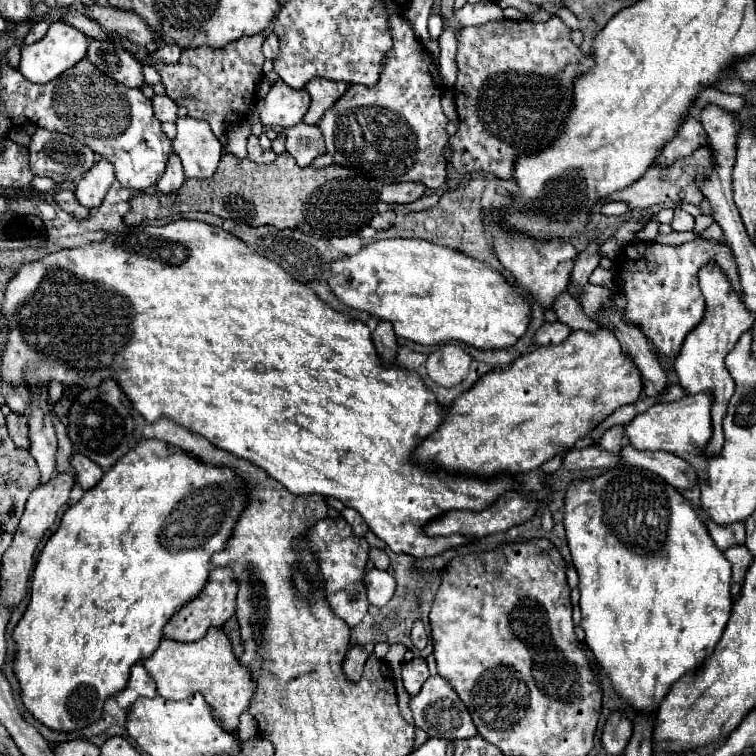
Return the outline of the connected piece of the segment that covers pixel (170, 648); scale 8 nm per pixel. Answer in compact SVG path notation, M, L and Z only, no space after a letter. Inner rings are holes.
M210 628L208 634L194 644L182 644L162 638L158 650L142 662L158 686L158 694L168 700L184 700L186 696L200 692L206 704L212 708L216 722L228 732L238 730L240 714L248 710L256 684L246 666L238 662L232 652L228 636L220 628Z

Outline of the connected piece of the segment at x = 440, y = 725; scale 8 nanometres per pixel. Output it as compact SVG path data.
M430 676L420 694L412 696L410 708L414 712L414 722L418 728L422 728L430 738L442 738L442 740L462 740L476 736L476 726L472 724L472 718L464 706L464 702L458 698L456 690L450 686L450 682L442 676Z

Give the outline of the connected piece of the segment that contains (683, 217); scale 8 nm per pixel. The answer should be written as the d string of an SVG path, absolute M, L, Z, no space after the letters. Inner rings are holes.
M676 208L676 210L674 210L674 220L670 222L670 226L672 226L672 230L676 230L676 232L688 232L688 230L694 228L694 216L690 216L690 214L686 214L684 210Z

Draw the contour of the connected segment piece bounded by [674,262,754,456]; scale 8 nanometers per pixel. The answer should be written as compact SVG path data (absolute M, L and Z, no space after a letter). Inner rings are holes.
M710 262L700 268L700 288L706 298L706 312L700 324L686 336L682 350L676 358L676 374L680 378L680 384L684 386L686 394L698 394L698 392L712 392L714 394L714 404L712 404L712 426L714 426L714 436L710 444L706 446L706 454L714 456L722 450L724 444L724 434L722 434L722 420L726 414L726 406L730 396L734 394L734 380L724 366L726 354L736 346L738 338L748 332L754 324L754 314L746 310L740 294L730 286L726 274L722 268L716 266L716 262Z

